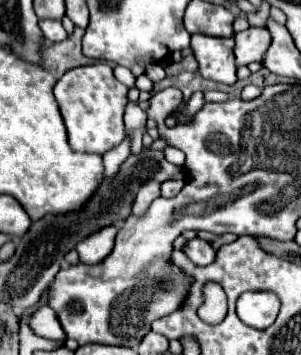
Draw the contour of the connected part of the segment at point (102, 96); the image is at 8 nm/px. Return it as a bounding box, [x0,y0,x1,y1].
[53,63,127,155]

